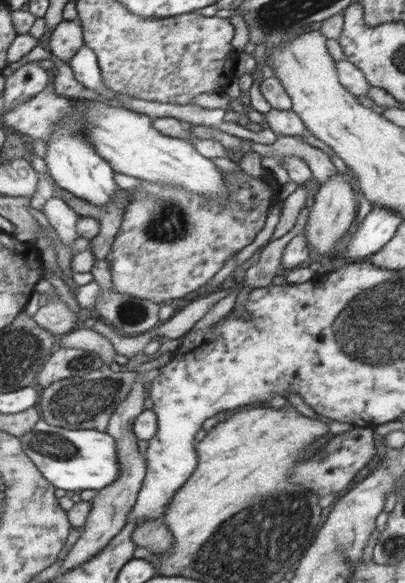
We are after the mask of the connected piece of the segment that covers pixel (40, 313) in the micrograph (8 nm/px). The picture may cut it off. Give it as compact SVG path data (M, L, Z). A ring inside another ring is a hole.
M42 280L36 285L35 290L50 295L47 304L40 307L33 315L40 326L56 334L56 336L72 332L76 328L76 315L68 309L66 303L60 301L60 298L56 295L56 286Z

